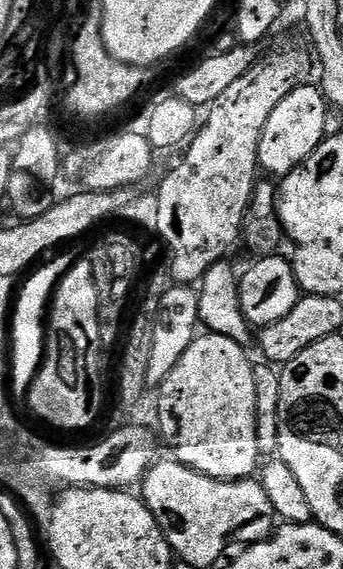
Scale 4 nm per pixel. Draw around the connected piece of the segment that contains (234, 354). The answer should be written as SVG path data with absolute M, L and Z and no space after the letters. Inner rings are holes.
M212 334L198 335L191 346L187 346L187 354L179 358L175 370L171 370L171 374L167 374L159 386L158 392L161 393L157 396L157 420L161 423L160 435L163 440L165 435L166 442L173 447L172 455L188 468L216 480L244 480L252 477L258 471L262 459L255 434L257 411L254 361L249 360L245 351L242 345L231 342L231 338Z

